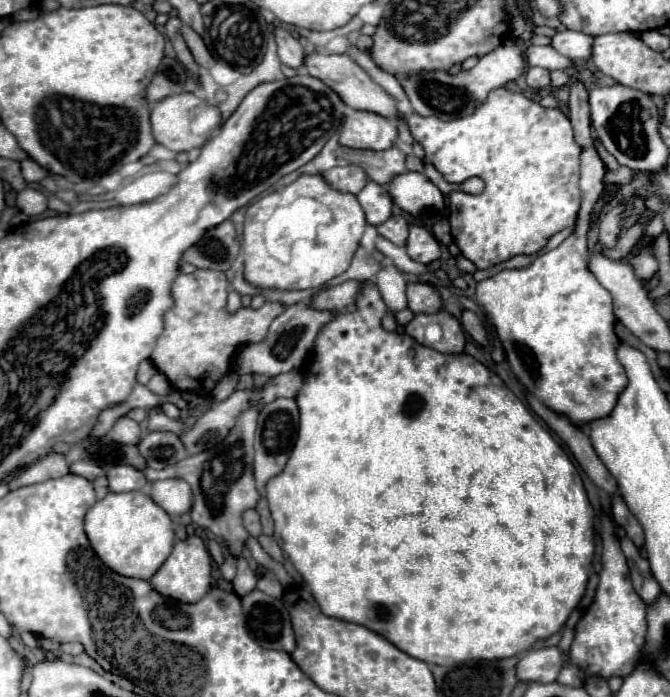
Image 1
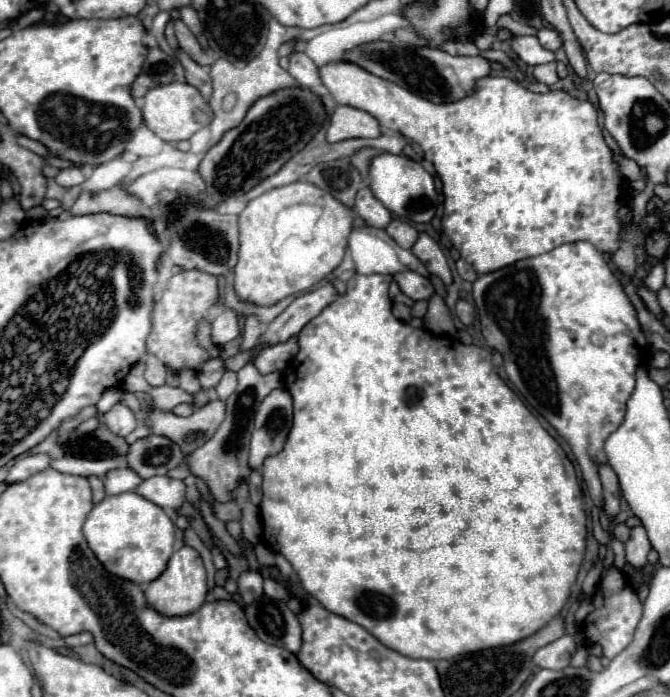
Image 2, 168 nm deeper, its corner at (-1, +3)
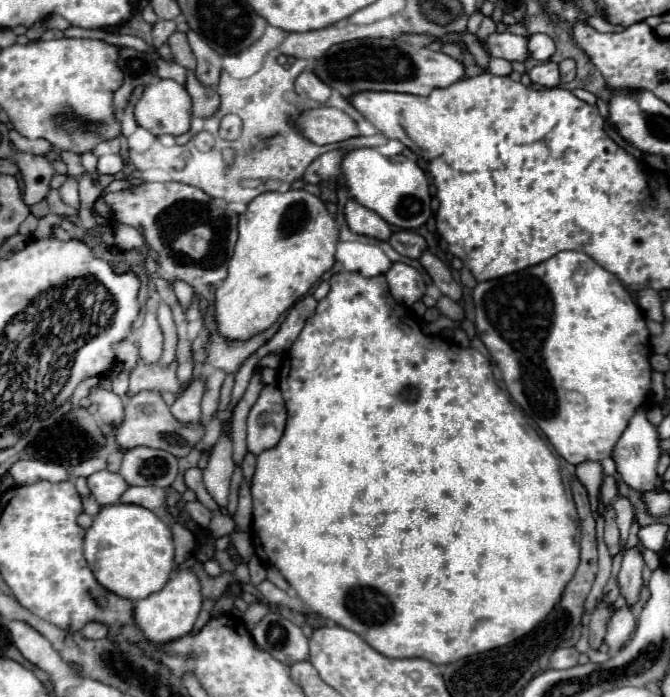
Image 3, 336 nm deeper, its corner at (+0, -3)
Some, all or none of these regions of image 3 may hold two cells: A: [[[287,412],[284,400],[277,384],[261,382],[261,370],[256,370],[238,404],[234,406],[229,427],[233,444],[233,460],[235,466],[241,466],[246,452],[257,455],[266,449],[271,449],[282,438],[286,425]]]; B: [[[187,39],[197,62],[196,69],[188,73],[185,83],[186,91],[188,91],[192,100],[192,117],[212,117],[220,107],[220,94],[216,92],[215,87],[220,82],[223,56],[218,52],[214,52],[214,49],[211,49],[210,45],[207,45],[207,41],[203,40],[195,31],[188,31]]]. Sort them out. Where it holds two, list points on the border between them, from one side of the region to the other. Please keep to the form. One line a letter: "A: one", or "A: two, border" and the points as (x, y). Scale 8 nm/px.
A: two, border (263, 385), (247, 412), (246, 447), (248, 450)
B: two, border (193, 72), (203, 84), (214, 87)

